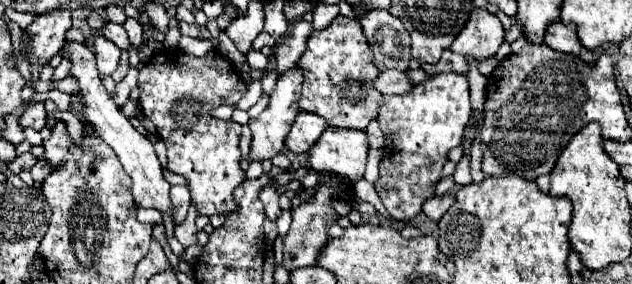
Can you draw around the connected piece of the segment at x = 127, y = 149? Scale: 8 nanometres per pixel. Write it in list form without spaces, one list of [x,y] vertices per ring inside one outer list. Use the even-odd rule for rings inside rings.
[[[73,41],[73,43],[65,43],[65,49],[61,49],[61,55],[71,61],[69,77],[77,79],[77,83],[79,83],[77,95],[81,95],[81,99],[83,99],[83,115],[89,119],[89,123],[93,125],[97,135],[117,153],[117,157],[123,163],[125,171],[129,173],[129,177],[133,181],[131,195],[133,195],[135,203],[139,207],[155,207],[161,213],[171,213],[171,201],[167,197],[169,183],[163,179],[161,163],[159,163],[159,159],[155,155],[155,149],[153,149],[151,141],[145,135],[141,135],[129,123],[129,119],[123,115],[123,111],[113,103],[111,95],[103,87],[103,83],[99,79],[99,73],[95,69],[95,55],[93,55],[93,51],[87,45]]]

